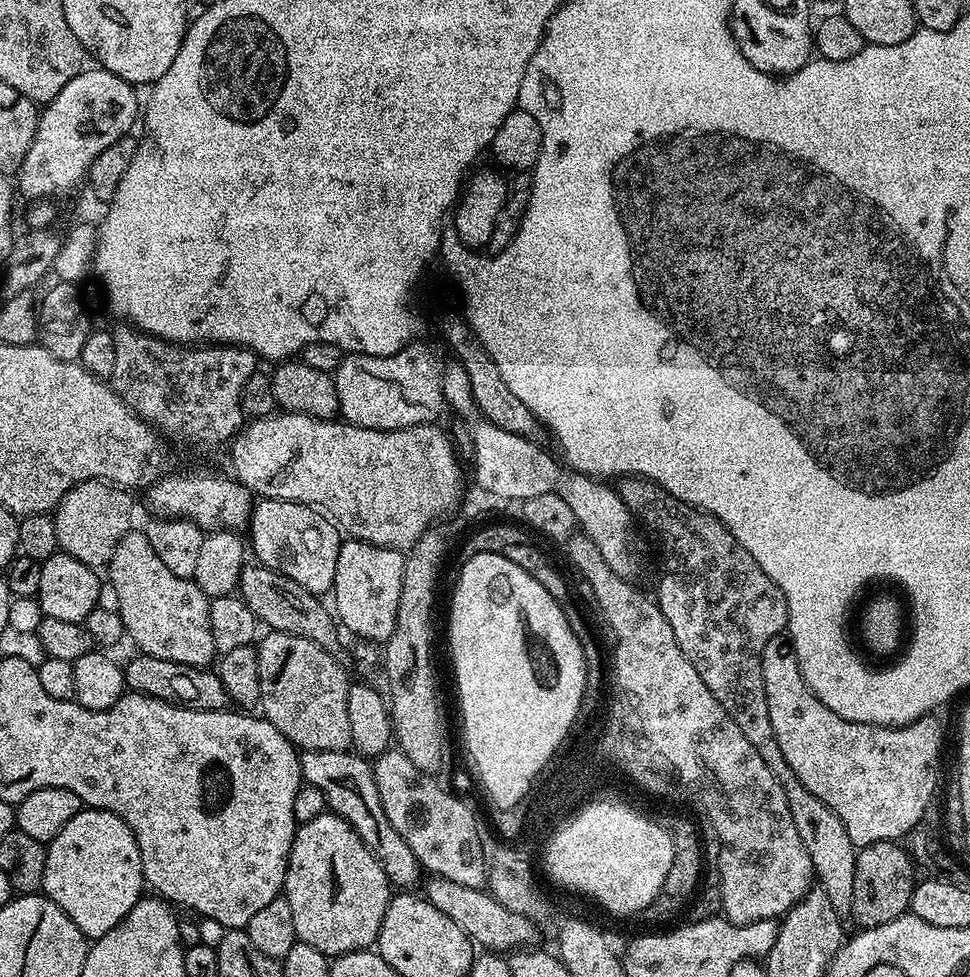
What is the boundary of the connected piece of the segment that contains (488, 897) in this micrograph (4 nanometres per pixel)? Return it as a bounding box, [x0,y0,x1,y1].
[426,874,536,954]

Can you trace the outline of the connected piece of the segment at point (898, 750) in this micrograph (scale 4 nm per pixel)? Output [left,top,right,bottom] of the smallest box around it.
[762,634,944,846]

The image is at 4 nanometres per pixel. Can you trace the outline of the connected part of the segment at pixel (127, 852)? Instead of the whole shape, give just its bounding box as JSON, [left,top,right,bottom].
[43,807,145,941]

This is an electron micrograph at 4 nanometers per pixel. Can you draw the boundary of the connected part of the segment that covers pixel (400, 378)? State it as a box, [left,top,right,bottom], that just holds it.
[334,343,446,432]

